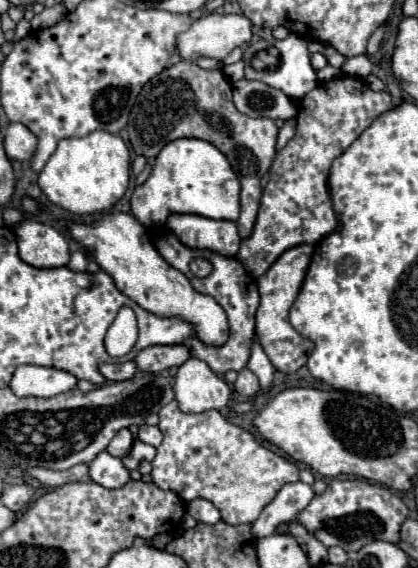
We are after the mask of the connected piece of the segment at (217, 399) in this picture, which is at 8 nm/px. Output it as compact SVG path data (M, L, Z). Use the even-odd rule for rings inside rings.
M188 358L174 376L174 394L182 412L198 414L212 408L224 408L230 402L232 390L206 362Z

